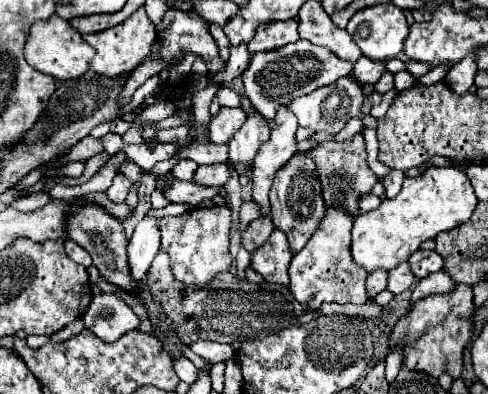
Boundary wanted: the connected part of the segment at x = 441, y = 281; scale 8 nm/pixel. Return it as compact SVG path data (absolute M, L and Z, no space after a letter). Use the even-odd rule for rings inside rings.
M437 271L433 275L427 275L425 279L421 279L417 283L417 287L413 289L411 293L411 303L427 297L427 295L433 295L433 293L449 293L457 287L457 283L451 279L451 275L447 271Z

